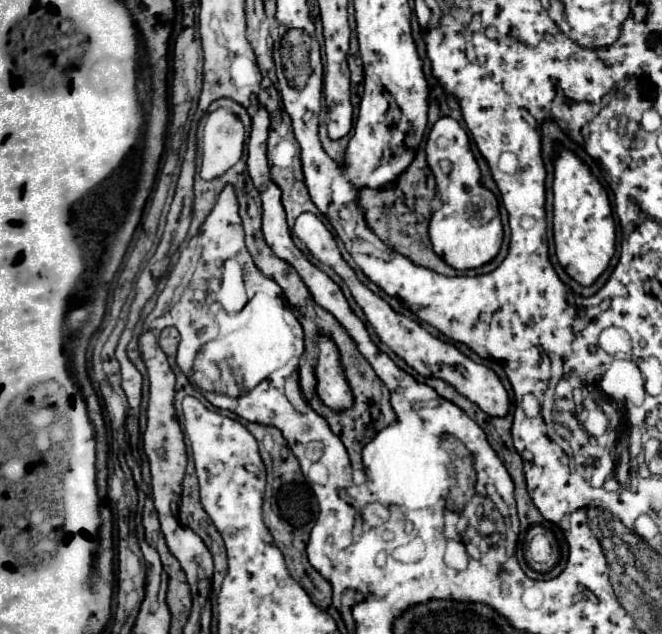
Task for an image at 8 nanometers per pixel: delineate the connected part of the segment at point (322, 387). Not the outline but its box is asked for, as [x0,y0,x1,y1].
[317,336,351,410]

